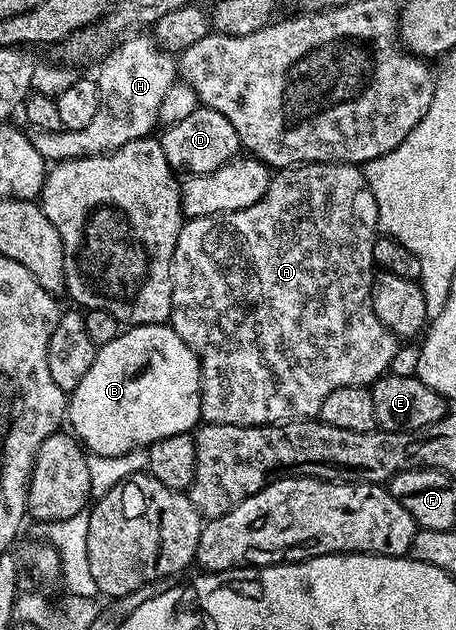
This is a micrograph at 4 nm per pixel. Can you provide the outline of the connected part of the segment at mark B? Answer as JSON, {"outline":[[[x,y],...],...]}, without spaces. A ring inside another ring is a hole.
{"outline":[[[142,323],[130,326],[122,330],[121,334],[115,337],[115,341],[107,341],[107,345],[97,348],[97,356],[87,369],[87,377],[79,381],[79,385],[68,396],[67,399],[67,423],[71,428],[72,434],[94,455],[122,455],[133,447],[145,447],[159,441],[161,438],[175,437],[177,434],[192,432],[194,428],[202,422],[201,418],[201,361],[197,354],[173,332],[172,326],[159,323]]]}

